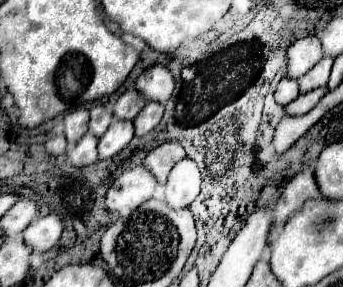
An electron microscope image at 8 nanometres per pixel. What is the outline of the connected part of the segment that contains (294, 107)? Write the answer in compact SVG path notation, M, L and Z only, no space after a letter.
M326 86L324 88L316 88L316 90L310 90L306 94L300 94L294 102L290 102L286 106L286 114L292 114L292 116L298 116L298 114L306 114L310 108L316 106L316 102L326 94Z

